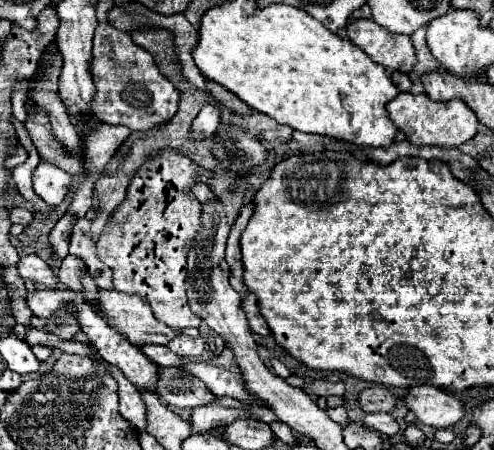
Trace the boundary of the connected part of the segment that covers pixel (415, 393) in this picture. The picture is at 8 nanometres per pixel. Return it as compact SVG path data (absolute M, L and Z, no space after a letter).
M411 387L403 399L417 421L435 429L455 425L463 417L463 403L449 391L437 387Z

